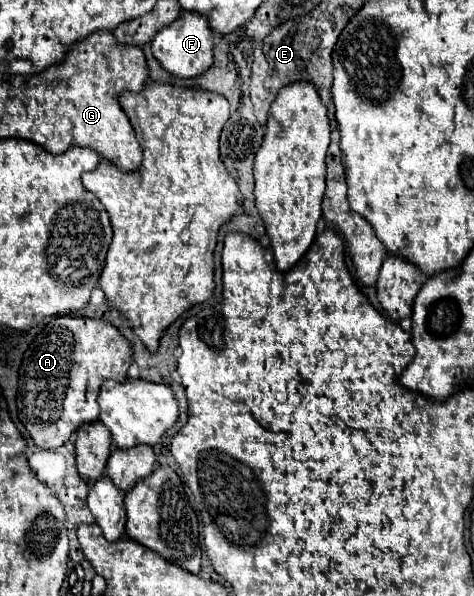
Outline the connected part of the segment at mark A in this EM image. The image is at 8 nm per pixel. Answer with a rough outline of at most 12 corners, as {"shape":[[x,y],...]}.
{"shape":[[51,318],[19,368],[19,418],[59,448],[125,382],[129,340],[101,318]]}

